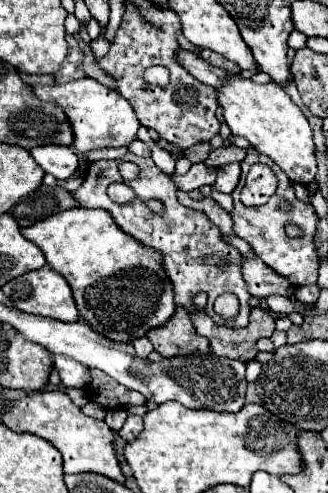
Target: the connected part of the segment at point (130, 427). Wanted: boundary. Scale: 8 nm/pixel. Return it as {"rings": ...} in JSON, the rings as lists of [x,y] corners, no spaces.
{"rings":[[[129,416],[127,422],[123,424],[123,428],[119,430],[119,434],[125,442],[131,442],[141,430],[143,430],[143,418],[141,416]]]}

